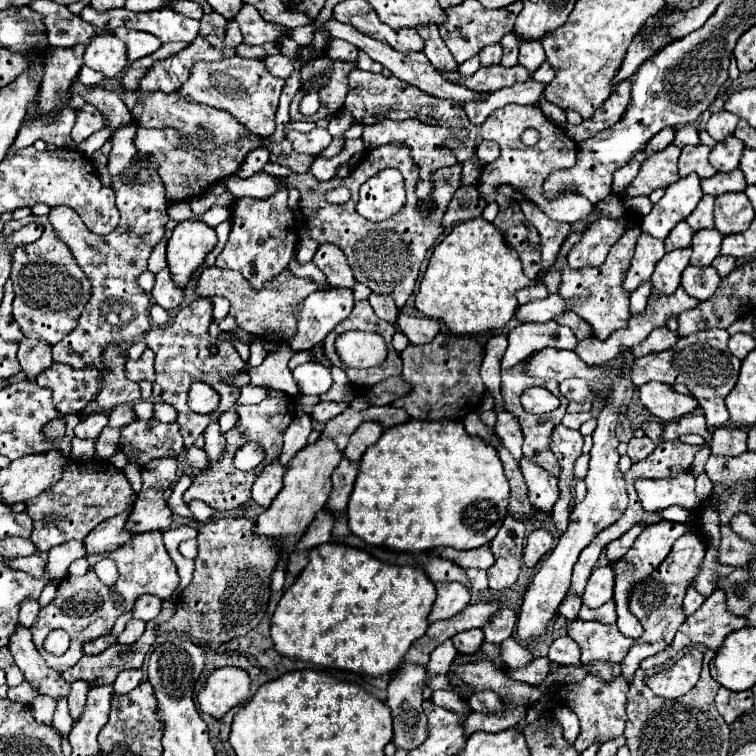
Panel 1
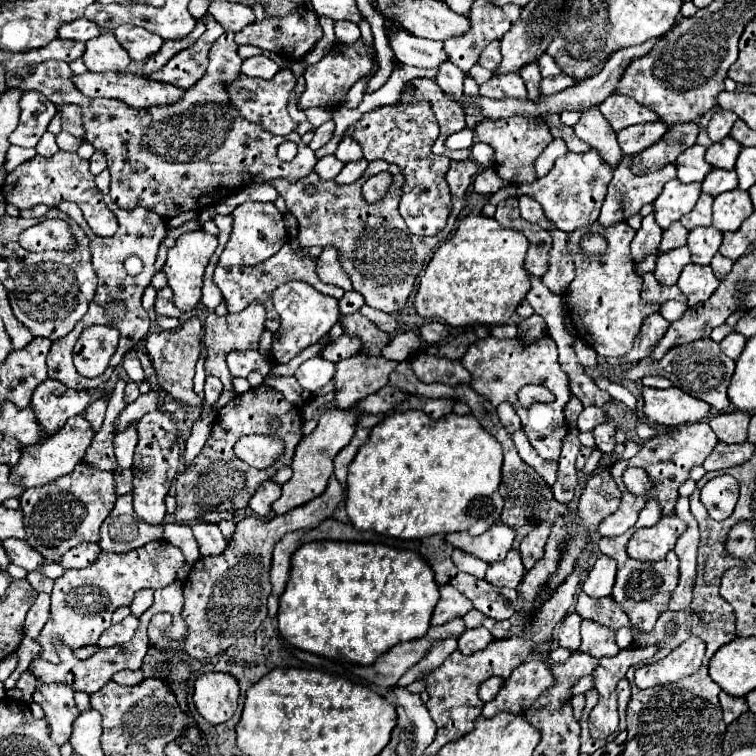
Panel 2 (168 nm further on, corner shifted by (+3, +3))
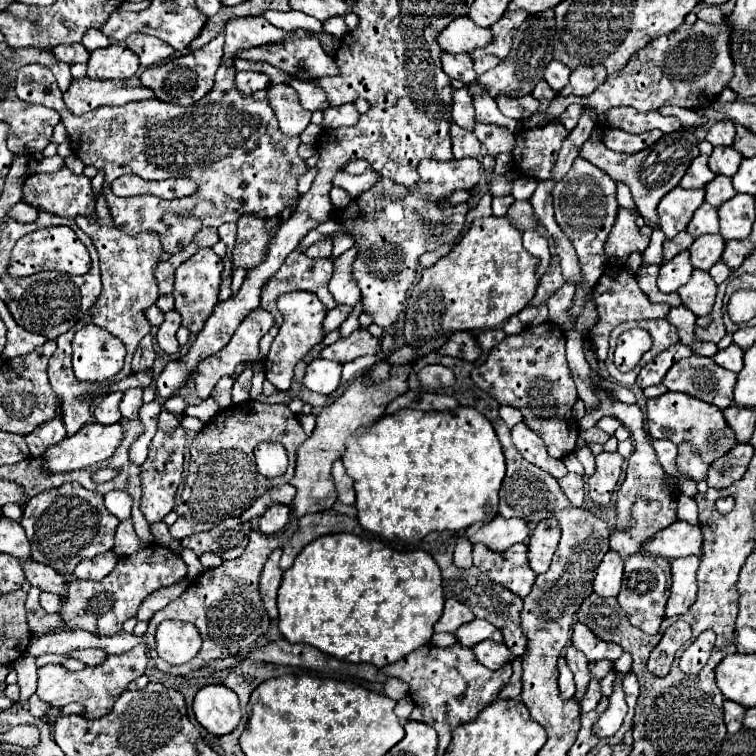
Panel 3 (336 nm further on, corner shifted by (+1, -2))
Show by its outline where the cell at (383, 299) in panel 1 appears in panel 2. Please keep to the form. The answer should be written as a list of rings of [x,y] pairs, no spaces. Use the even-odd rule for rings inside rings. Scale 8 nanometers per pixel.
[[[366,304],[360,308],[360,314],[386,334],[392,334],[396,330],[396,318],[392,314],[382,314],[380,310],[370,310],[370,306],[366,306]]]

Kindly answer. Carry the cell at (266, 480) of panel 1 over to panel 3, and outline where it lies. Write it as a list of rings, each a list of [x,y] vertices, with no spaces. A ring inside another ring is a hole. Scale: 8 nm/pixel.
[[[276,503],[266,509],[266,513],[260,517],[258,527],[266,535],[274,535],[274,533],[280,533],[288,525],[288,517],[290,517],[290,509],[286,505]]]

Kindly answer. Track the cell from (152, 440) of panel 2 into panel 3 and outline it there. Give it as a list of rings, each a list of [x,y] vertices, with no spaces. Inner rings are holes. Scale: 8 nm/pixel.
[[[168,411],[158,415],[158,431],[148,447],[148,457],[140,465],[140,481],[142,481],[142,497],[140,497],[140,511],[144,513],[148,523],[162,521],[174,509],[176,489],[182,479],[182,463],[184,463],[184,447],[186,447],[186,433],[180,425],[180,419]]]

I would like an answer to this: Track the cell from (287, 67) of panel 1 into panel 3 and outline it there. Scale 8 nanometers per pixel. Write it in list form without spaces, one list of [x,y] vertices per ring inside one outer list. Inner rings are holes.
[[[238,71],[236,73],[236,87],[244,95],[250,95],[258,89],[266,89],[268,85],[270,85],[270,79],[264,73],[258,73],[258,71]]]

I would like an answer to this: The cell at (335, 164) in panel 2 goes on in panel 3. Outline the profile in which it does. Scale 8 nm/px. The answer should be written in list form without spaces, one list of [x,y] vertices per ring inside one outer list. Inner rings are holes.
[[[338,171],[332,181],[334,181],[334,185],[346,189],[352,197],[358,197],[360,193],[368,191],[368,187],[372,187],[376,183],[376,179],[378,179],[378,175],[374,171],[368,171],[364,175],[348,175],[346,171]]]

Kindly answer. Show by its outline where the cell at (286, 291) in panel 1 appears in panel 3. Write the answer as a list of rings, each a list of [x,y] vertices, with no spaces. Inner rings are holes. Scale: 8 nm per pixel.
[[[296,249],[282,263],[280,271],[276,271],[276,275],[272,275],[272,279],[268,279],[268,283],[264,285],[260,307],[274,315],[276,327],[280,327],[280,311],[276,309],[276,299],[288,291],[300,291],[300,289],[312,291],[328,309],[332,309],[336,307],[336,301],[328,291],[330,277],[332,277],[330,259],[310,259]]]

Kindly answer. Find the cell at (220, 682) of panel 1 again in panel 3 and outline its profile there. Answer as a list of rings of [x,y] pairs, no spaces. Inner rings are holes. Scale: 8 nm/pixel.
[[[204,685],[196,693],[192,709],[198,723],[214,735],[234,731],[242,717],[236,693],[224,685]]]

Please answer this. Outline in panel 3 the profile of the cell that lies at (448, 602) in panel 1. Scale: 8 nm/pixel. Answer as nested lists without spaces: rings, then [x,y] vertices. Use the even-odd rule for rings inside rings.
[[[446,599],[446,603],[444,603],[444,613],[442,613],[442,617],[438,619],[438,623],[434,625],[434,631],[436,631],[436,633],[440,633],[440,631],[456,633],[456,629],[458,629],[460,625],[464,625],[464,623],[468,623],[468,621],[472,621],[472,619],[474,619],[474,615],[472,615],[472,611],[470,611],[466,605],[458,603],[456,599]]]

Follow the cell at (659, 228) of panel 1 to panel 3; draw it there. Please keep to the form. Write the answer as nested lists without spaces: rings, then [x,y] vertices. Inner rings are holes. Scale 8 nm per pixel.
[[[674,187],[658,205],[660,229],[668,239],[672,239],[678,231],[686,229],[694,211],[704,201],[704,189],[688,191],[682,187]]]

